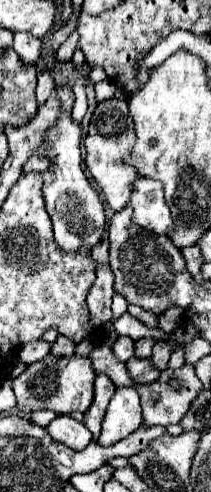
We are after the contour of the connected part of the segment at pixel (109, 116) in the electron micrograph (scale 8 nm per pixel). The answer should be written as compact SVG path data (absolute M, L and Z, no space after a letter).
M104 100L98 104L98 108L92 114L90 126L88 126L88 136L84 140L86 146L86 166L90 174L94 176L96 184L106 196L106 202L110 204L112 210L122 210L132 196L132 184L138 180L138 170L124 162L124 158L130 154L130 148L134 146L134 122L128 112L128 100Z

